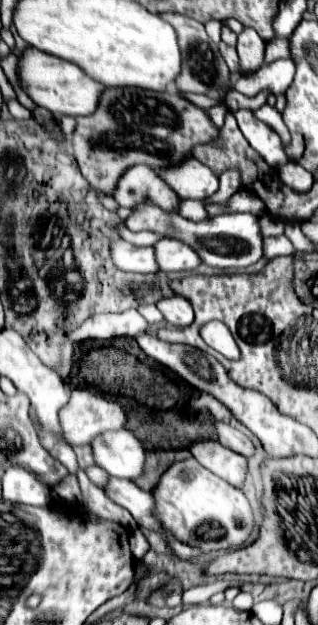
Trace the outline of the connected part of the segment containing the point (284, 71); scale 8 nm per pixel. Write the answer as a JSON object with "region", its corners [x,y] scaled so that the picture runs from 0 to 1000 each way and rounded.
{"region":[[[868,94],[792,117],[764,118],[736,134],[736,142],[780,155],[799,155],[818,146],[849,146],[855,152],[887,152],[925,126],[925,98]]]}

